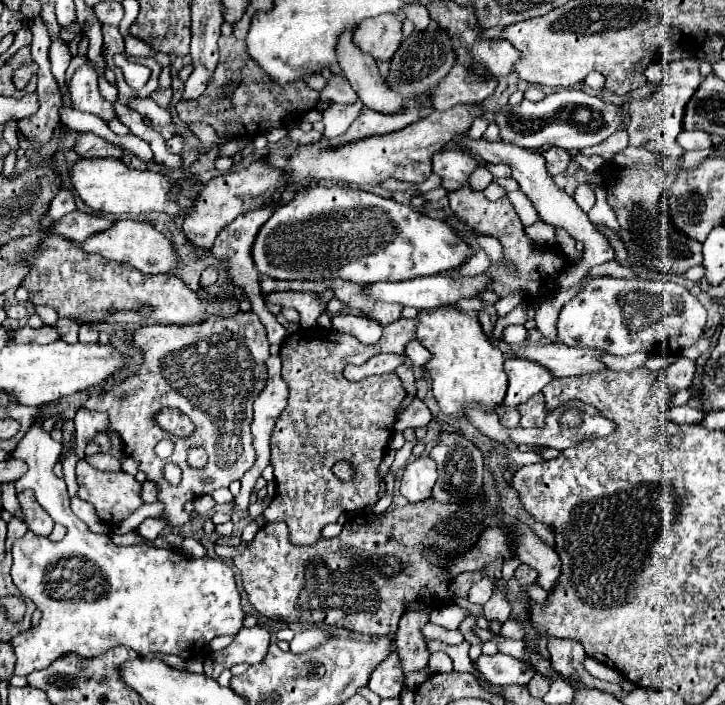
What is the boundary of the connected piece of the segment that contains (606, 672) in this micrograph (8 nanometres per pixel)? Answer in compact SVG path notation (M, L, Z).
M587 657L583 662L584 668L593 677L600 680L619 685L622 681L622 676L616 670L609 668L604 664L600 664L593 658Z

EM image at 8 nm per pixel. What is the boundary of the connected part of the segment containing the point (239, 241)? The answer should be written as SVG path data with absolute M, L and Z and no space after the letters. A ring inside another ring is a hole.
M266 200L258 210L250 210L250 212L238 216L230 226L226 226L226 228L222 230L222 234L218 234L218 238L216 238L214 246L212 246L212 254L214 254L214 258L216 258L218 262L224 262L224 268L226 268L226 272L228 272L228 276L230 276L230 282L232 282L234 286L242 288L242 294L246 296L246 300L248 300L250 306L252 306L252 312L256 312L256 314L262 318L264 326L266 326L266 330L268 330L268 340L270 340L270 344L280 346L282 340L286 338L286 330L284 330L284 326L280 326L280 324L276 322L274 314L268 312L268 308L266 308L266 304L264 304L264 300L262 300L262 296L260 296L260 286L258 286L258 278L260 278L260 276L258 276L258 272L254 270L254 262L252 262L252 258L250 258L250 246L252 246L252 242L254 242L258 230L262 228L262 222L266 222L266 218L270 218L270 214L274 212L272 206L276 206L276 204L270 204L270 200Z

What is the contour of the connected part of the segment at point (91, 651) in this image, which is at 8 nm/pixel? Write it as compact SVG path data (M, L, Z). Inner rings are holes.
M34 422L26 436L20 440L14 458L22 458L28 464L28 472L16 482L16 490L34 490L40 506L58 522L68 528L68 534L60 542L52 542L44 536L28 532L12 546L12 580L18 590L28 596L36 608L42 612L40 624L18 634L10 640L10 646L16 654L16 674L28 676L34 670L48 668L58 656L74 652L78 656L98 656L110 646L124 644L130 646L138 656L148 656L152 652L160 654L178 654L184 660L200 654L204 646L216 636L230 634L234 636L242 628L244 610L240 604L240 594L236 588L234 572L222 560L210 556L186 558L180 550L164 550L152 546L116 546L108 534L94 534L90 528L70 510L70 500L66 492L66 482L56 478L52 468L58 462L62 444L54 442L52 436L42 428L40 422ZM144 600L152 606L152 614L146 614Z

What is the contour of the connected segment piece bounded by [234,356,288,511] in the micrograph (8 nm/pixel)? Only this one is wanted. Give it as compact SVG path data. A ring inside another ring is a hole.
M270 356L270 358L266 360L266 372L268 372L266 386L264 386L264 390L258 394L258 398L254 400L252 436L254 436L254 448L256 448L258 458L256 458L254 466L252 466L252 468L242 476L242 480L240 480L240 482L242 482L242 490L240 490L240 494L234 498L236 511L244 511L248 508L248 504L250 504L250 490L256 486L256 480L260 478L262 470L264 470L264 468L268 466L268 462L270 462L270 436L272 436L272 430L274 430L276 420L278 420L278 416L282 414L282 410L286 408L286 402L288 402L288 386L286 386L286 382L284 382L282 376L280 376L280 358L278 358L278 356Z

